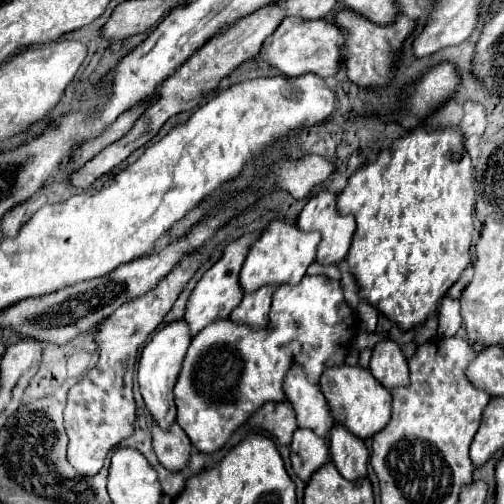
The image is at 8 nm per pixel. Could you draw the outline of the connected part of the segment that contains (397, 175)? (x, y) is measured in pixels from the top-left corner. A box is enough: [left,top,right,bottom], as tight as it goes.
[337,127,475,331]

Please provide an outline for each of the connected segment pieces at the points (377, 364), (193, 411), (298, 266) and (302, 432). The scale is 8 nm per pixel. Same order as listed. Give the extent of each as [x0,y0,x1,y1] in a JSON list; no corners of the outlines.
[[369,339,409,389],[173,319,293,453],[239,219,319,293],[289,429,329,481]]

